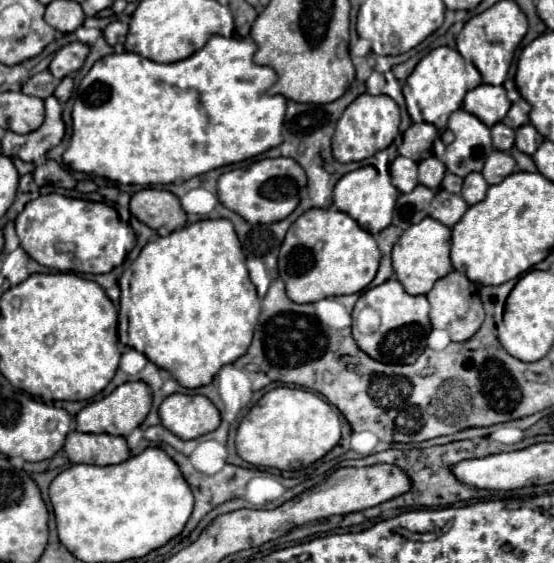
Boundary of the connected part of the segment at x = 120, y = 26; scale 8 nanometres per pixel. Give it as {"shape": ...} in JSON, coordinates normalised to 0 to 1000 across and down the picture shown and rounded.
{"shape":[[[208,36],[200,39],[190,53],[186,53],[186,67],[193,71],[193,78],[208,82],[211,75],[222,75],[229,64],[229,43],[218,39],[218,36]]]}

